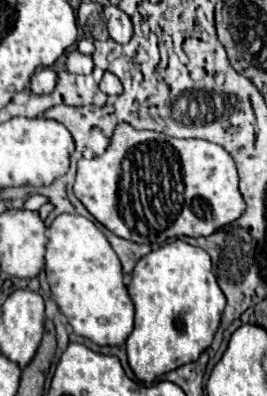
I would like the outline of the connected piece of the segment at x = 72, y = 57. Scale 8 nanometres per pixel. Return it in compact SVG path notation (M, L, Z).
M72 50L70 54L68 54L68 62L66 62L66 68L68 68L68 72L72 72L72 74L92 74L92 70L94 70L94 64L92 64L92 58L90 56L84 56L84 54L80 54L78 50Z

